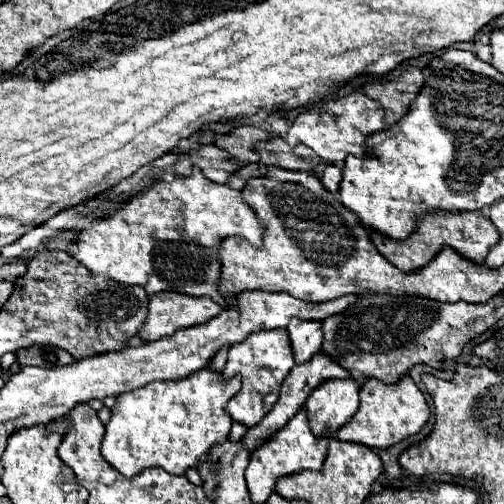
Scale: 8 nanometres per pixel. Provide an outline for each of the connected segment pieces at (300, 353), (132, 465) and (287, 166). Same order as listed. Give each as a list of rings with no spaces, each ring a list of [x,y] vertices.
[[[293,318],[287,326],[287,334],[291,338],[295,364],[309,362],[309,358],[321,350],[321,322],[303,322],[299,318]]]
[[[203,368],[201,372],[191,374],[183,380],[170,382],[151,382],[143,388],[125,392],[117,396],[117,404],[111,408],[111,420],[105,424],[105,438],[101,444],[103,458],[125,478],[133,478],[141,474],[145,468],[163,468],[169,474],[185,476],[189,468],[205,462],[209,450],[229,436],[231,418],[227,418],[225,404],[241,390],[241,378],[233,378],[227,382],[221,374]]]
[[[271,138],[269,142],[259,142],[259,146],[255,148],[257,152],[259,152],[259,156],[261,156],[261,160],[259,160],[259,166],[263,168],[263,172],[265,172],[265,168],[269,168],[269,166],[277,166],[277,168],[283,168],[283,170],[295,170],[295,172],[299,172],[299,170],[303,170],[303,172],[313,172],[317,166],[319,166],[319,156],[311,150],[311,148],[307,148],[307,146],[297,146],[297,148],[291,148],[283,138]]]

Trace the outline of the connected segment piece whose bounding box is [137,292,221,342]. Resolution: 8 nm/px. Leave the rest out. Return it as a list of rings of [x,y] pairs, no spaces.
[[[159,292],[149,298],[147,320],[137,336],[145,342],[159,340],[179,328],[207,322],[219,312],[221,308],[211,298],[191,298],[177,292]]]

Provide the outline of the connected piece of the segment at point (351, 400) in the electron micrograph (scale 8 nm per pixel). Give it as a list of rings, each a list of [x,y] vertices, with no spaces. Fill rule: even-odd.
[[[347,380],[323,382],[307,400],[307,418],[317,438],[337,432],[359,408],[359,384]]]

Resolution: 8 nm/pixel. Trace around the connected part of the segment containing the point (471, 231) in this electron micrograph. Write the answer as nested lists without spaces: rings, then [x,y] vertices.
[[[479,210],[477,212],[463,212],[463,214],[447,214],[447,212],[431,212],[427,218],[421,218],[417,224],[417,232],[411,234],[407,242],[391,242],[391,238],[383,238],[379,234],[369,232],[369,240],[375,244],[375,248],[401,272],[417,272],[419,268],[427,266],[441,248],[449,246],[463,258],[471,262],[483,262],[487,256],[487,250],[495,246],[497,242],[497,230],[491,226],[491,220],[485,218]]]

